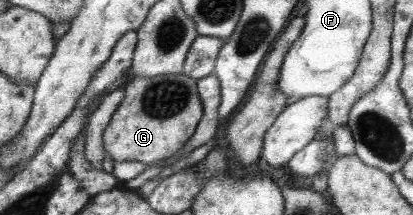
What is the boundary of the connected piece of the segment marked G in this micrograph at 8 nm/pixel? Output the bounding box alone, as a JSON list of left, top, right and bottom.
[104,73,203,167]

